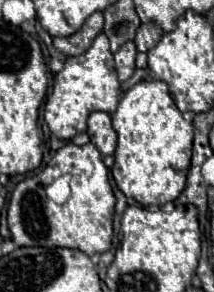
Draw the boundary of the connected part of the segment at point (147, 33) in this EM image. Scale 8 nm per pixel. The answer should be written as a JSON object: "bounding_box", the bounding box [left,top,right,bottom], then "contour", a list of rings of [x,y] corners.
{"bounding_box":[134,24,164,52],"contour":[[[142,24],[136,38],[134,38],[138,52],[148,52],[152,46],[156,46],[160,42],[162,34],[164,32],[156,24]]]}

